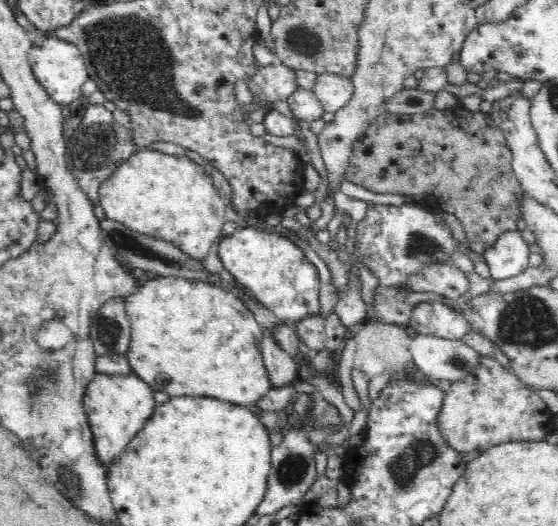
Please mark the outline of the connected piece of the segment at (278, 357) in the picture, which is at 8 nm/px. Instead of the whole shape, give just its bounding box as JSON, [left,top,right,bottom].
[263,327,298,388]

